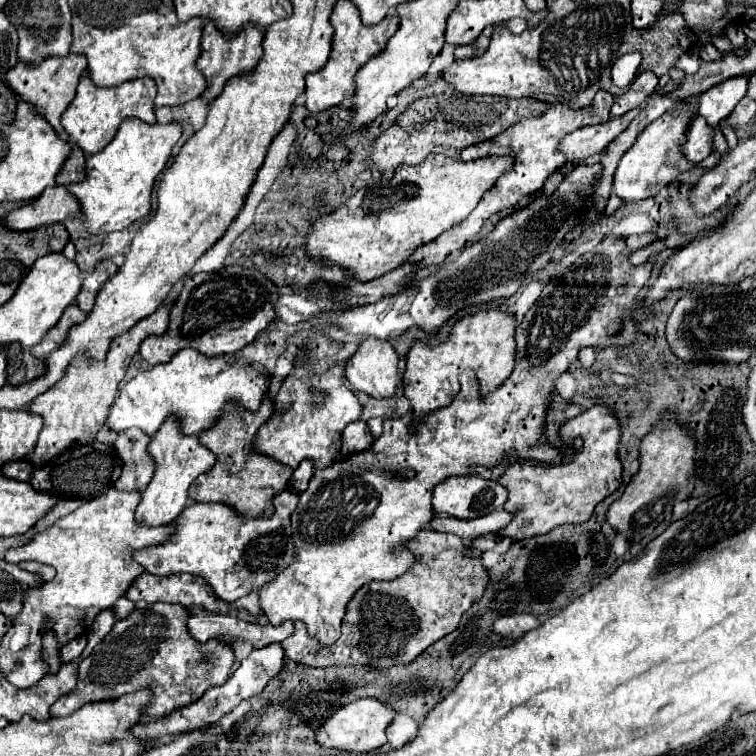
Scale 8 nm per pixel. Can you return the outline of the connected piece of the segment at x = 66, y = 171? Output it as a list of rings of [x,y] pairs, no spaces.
[[[73,146],[73,152],[71,152],[69,160],[65,162],[63,170],[57,174],[57,184],[71,186],[75,182],[85,180],[85,176],[87,176],[87,170],[85,170],[85,154],[83,154],[81,148]]]

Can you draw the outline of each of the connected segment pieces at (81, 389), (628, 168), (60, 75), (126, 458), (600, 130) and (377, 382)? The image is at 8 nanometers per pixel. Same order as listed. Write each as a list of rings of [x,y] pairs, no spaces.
[[[175,300],[163,302],[151,316],[139,320],[127,332],[115,336],[113,342],[109,344],[105,360],[93,360],[85,354],[77,354],[73,358],[73,362],[69,364],[69,370],[65,370],[65,376],[61,378],[61,382],[53,384],[53,388],[49,388],[47,392],[43,392],[41,396],[37,396],[31,402],[29,410],[43,416],[41,438],[37,442],[37,448],[31,454],[33,464],[43,464],[43,462],[55,458],[65,448],[69,448],[73,442],[89,444],[95,440],[95,434],[105,424],[105,418],[109,414],[109,406],[113,404],[113,400],[117,396],[117,386],[123,380],[133,354],[139,350],[139,344],[143,342],[145,336],[165,332],[173,304],[175,304]]]
[[[687,104],[677,108],[673,114],[663,114],[655,122],[651,122],[637,138],[637,142],[625,152],[617,170],[613,192],[623,202],[637,202],[649,196],[657,196],[669,182],[673,182],[681,172],[693,168],[695,164],[687,164],[681,154],[681,144],[685,140],[685,130],[691,118],[697,114],[697,104]]]
[[[69,54],[65,58],[47,58],[43,60],[41,64],[23,64],[23,62],[17,62],[7,74],[5,74],[5,82],[9,84],[9,88],[13,92],[17,92],[23,100],[35,104],[37,108],[41,108],[41,114],[51,122],[51,126],[61,134],[65,136],[65,140],[71,140],[63,126],[59,124],[59,116],[63,114],[63,110],[67,108],[67,104],[73,100],[73,94],[75,94],[75,88],[77,88],[77,82],[79,82],[79,76],[85,72],[87,68],[87,60],[85,56],[81,54]]]
[[[129,428],[119,432],[113,442],[119,458],[123,460],[123,472],[117,480],[119,490],[145,490],[155,472],[155,460],[149,458],[151,438],[139,428]]]
[[[635,108],[629,114],[609,120],[605,124],[579,128],[563,138],[563,142],[559,144],[559,150],[567,156],[569,162],[595,158],[631,124],[631,120],[637,116],[637,112],[641,112],[641,108]]]
[[[367,338],[357,352],[347,360],[345,378],[359,392],[369,394],[371,398],[395,398],[399,392],[399,356],[391,342]]]

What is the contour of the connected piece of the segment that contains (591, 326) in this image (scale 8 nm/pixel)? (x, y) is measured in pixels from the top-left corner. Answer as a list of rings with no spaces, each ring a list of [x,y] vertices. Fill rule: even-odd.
[[[607,236],[593,252],[579,256],[577,262],[573,262],[561,276],[553,278],[545,286],[517,328],[517,364],[511,376],[499,388],[489,394],[481,394],[477,378],[473,372],[465,370],[461,374],[461,392],[449,406],[423,416],[419,422],[413,420],[413,412],[399,418],[387,418],[383,422],[385,430],[381,438],[377,438],[369,450],[313,472],[313,478],[309,480],[311,486],[299,496],[297,510],[291,514],[293,544],[297,550],[295,560],[289,568],[285,568],[285,572],[259,590],[261,610],[267,614],[271,624],[277,626],[285,620],[303,620],[309,628],[309,634],[321,644],[335,644],[341,636],[345,606],[353,598],[355,590],[373,580],[393,580],[415,564],[417,556],[407,548],[407,542],[411,542],[417,532],[427,528],[435,518],[431,494],[441,480],[449,476],[475,474],[473,466],[495,468],[505,458],[549,464],[561,456],[561,448],[551,444],[545,434],[545,416],[555,390],[555,380],[567,372],[573,362],[577,362],[581,348],[625,346],[633,344],[633,340],[639,336],[631,306],[637,302],[639,290],[649,282],[653,262],[647,260],[641,266],[633,266],[629,262],[631,254],[633,250],[625,244],[625,238]],[[407,470],[413,470],[415,476],[403,478],[399,474]]]

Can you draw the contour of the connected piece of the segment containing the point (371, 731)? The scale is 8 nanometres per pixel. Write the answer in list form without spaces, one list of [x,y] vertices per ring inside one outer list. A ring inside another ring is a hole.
[[[365,698],[365,700],[355,700],[341,710],[337,710],[317,732],[317,740],[327,746],[327,748],[343,748],[343,750],[353,750],[353,752],[371,752],[387,742],[385,730],[393,722],[397,710],[389,708],[389,704],[381,704],[379,700]]]

